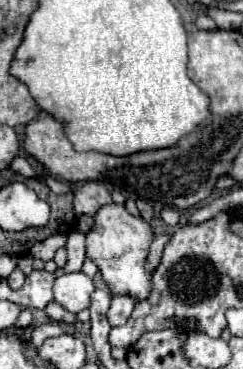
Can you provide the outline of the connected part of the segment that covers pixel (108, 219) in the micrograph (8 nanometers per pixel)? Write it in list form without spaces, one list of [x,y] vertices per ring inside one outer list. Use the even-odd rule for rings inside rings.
[[[107,204],[93,216],[93,226],[87,232],[87,258],[97,264],[111,294],[129,294],[139,302],[145,300],[151,290],[151,274],[145,270],[145,258],[151,242],[153,228],[149,222],[131,216],[125,206]]]

